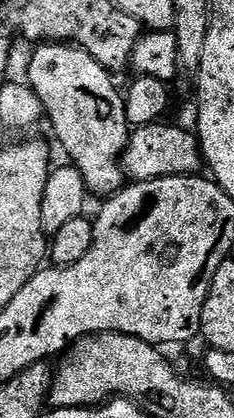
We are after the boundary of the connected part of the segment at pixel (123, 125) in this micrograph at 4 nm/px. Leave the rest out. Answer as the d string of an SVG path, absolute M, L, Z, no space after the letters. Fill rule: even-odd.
M45 41L35 48L28 63L26 82L32 92L40 98L40 105L46 119L52 122L52 131L60 138L60 147L69 155L71 166L82 173L89 192L93 196L111 197L125 186L126 172L123 165L124 150L128 148L130 124L126 117L124 95L112 84L113 76L86 49L73 44Z

